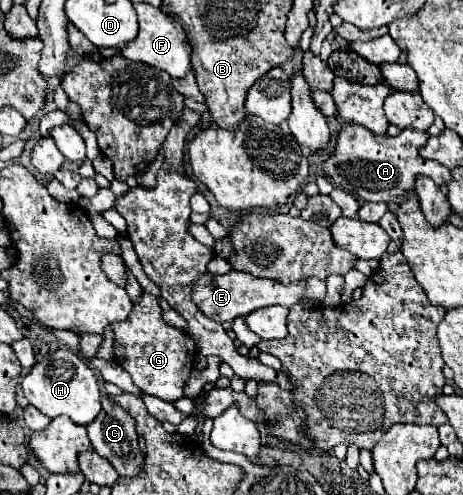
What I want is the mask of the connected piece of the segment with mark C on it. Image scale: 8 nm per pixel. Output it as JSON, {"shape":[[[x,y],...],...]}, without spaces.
{"shape":[[[103,395],[103,409],[101,413],[93,419],[93,423],[89,423],[87,431],[89,431],[89,439],[93,449],[105,457],[121,477],[135,477],[145,469],[145,453],[139,449],[137,443],[137,431],[135,431],[135,421],[131,419],[131,415],[127,415],[119,405],[111,403],[107,395]]]}

